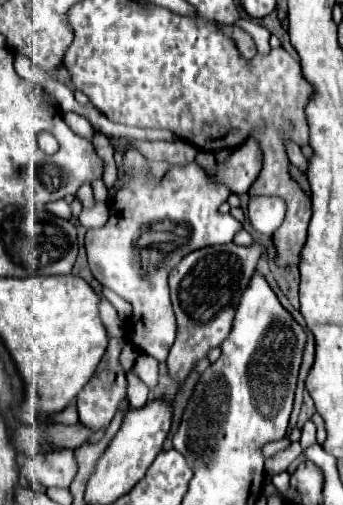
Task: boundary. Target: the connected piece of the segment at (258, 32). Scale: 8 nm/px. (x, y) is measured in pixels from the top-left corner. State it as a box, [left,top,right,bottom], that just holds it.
[236,19,270,53]

